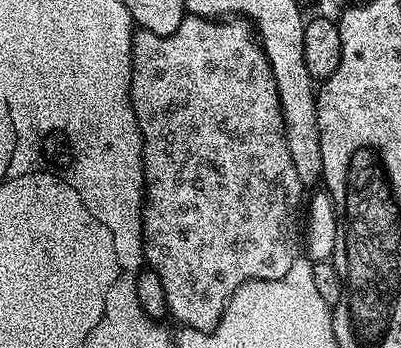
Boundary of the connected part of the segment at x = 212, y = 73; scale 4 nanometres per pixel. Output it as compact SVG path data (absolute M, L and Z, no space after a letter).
M187 16L179 24L177 31L166 38L155 36L155 32L147 32L146 30L138 29L136 33L132 35L131 45L133 47L133 89L131 91L133 95L133 107L137 113L137 120L141 123L141 132L145 140L145 148L143 151L145 155L145 189L143 191L145 197L143 202L143 237L145 239L145 258L147 259L148 265L151 267L151 269L156 272L161 280L163 280L163 288L166 293L170 315L174 319L177 318L183 325L185 325L186 329L203 330L208 332L217 327L217 324L225 311L226 304L229 303L231 295L237 291L238 287L240 287L243 283L250 281L273 281L275 279L281 279L291 268L291 264L295 264L295 260L303 250L303 212L285 212L285 206L289 204L289 198L287 198L287 202L285 202L285 204L283 204L283 202L279 204L279 198L277 198L277 200L273 200L273 206L271 206L271 196L269 196L269 190L267 190L267 188L263 188L265 198L263 198L263 196L259 196L259 190L257 190L257 196L255 196L255 194L253 194L253 186L249 186L249 182L239 182L239 174L235 174L235 176L237 176L237 180L233 182L233 180L231 180L231 178L233 178L233 176L231 176L231 172L233 172L233 170L235 170L235 172L239 172L239 170L237 170L237 166L231 166L231 162L229 162L227 174L225 174L225 168L221 168L221 146L223 146L223 144L231 144L231 146L227 146L227 148L229 148L229 154L227 154L227 156L229 156L229 160L231 160L231 152L233 152L231 148L235 148L235 156L237 156L237 134L245 134L245 126L241 126L241 124L239 124L239 120L245 120L245 116L263 116L263 120L265 120L265 116L271 116L271 120L275 120L275 118L279 117L279 126L285 126L283 124L283 116L281 115L281 101L277 95L275 76L271 72L265 51L261 49L260 41L258 41L258 39L255 37L250 23L245 20L214 20L212 18L194 18L192 16Z

